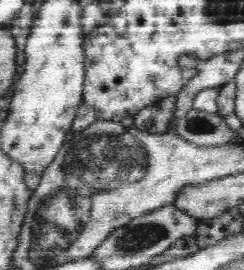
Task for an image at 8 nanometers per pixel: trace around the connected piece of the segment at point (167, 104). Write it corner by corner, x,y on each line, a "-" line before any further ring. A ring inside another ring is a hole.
171,95
165,97
157,104
149,105
141,109
135,115
134,126
137,129
147,130
148,133
166,133
171,123
171,117
175,112
175,105
177,105
178,95

